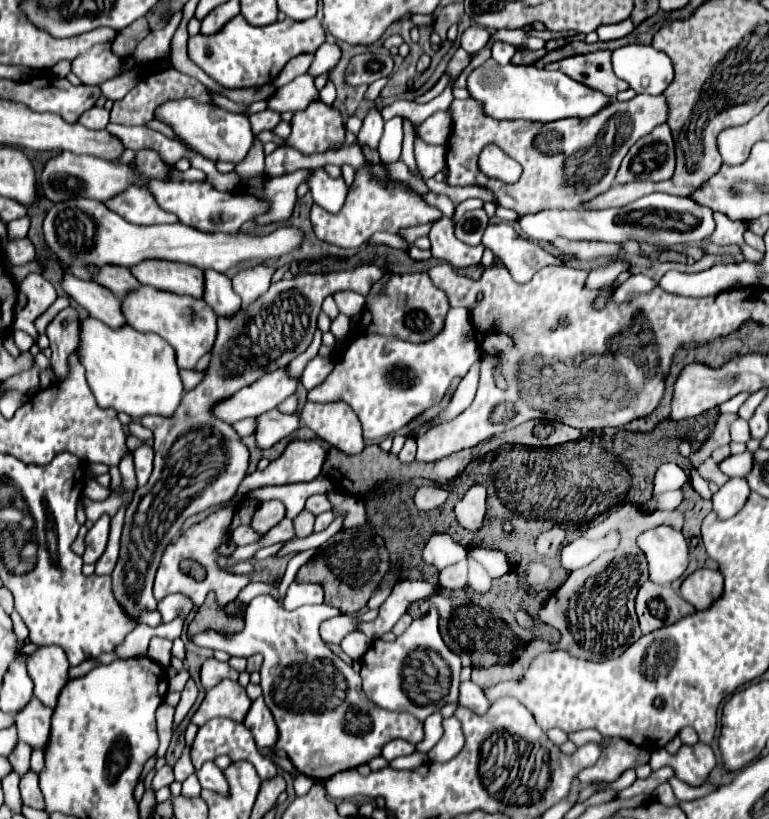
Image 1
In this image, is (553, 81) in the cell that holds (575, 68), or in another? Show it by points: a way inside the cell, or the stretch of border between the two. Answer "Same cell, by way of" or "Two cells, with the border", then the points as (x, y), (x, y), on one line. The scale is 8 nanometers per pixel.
Two cells, with the border (545, 68), (551, 71), (559, 70), (566, 74), (566, 76), (585, 84), (587, 87), (614, 98)

